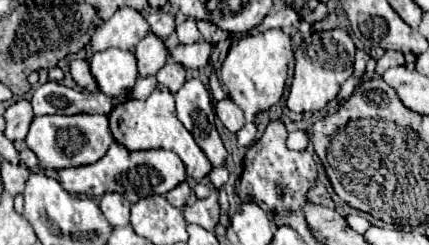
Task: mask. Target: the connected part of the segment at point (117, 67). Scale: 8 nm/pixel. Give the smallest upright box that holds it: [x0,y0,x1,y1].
[89,48,137,96]

